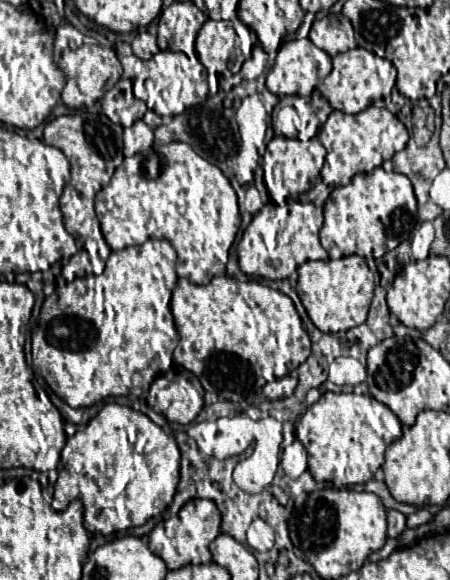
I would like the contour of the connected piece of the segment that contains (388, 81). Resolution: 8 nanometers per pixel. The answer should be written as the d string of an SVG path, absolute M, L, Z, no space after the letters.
M356 47L346 53L338 53L332 63L332 73L320 85L320 93L330 101L332 109L356 115L370 105L382 107L386 104L385 99L391 95L397 77L397 71L390 61L362 47Z

